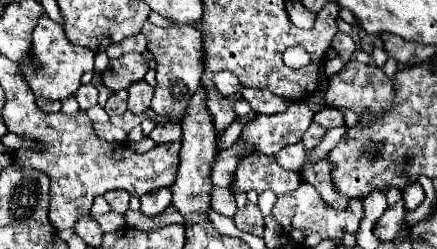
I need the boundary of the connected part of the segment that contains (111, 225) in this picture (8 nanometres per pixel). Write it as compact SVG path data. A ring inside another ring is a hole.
M114 211L106 213L106 215L92 215L94 221L98 221L102 233L110 233L110 231L118 231L118 229L124 229L126 223L124 223L124 215L116 215Z

